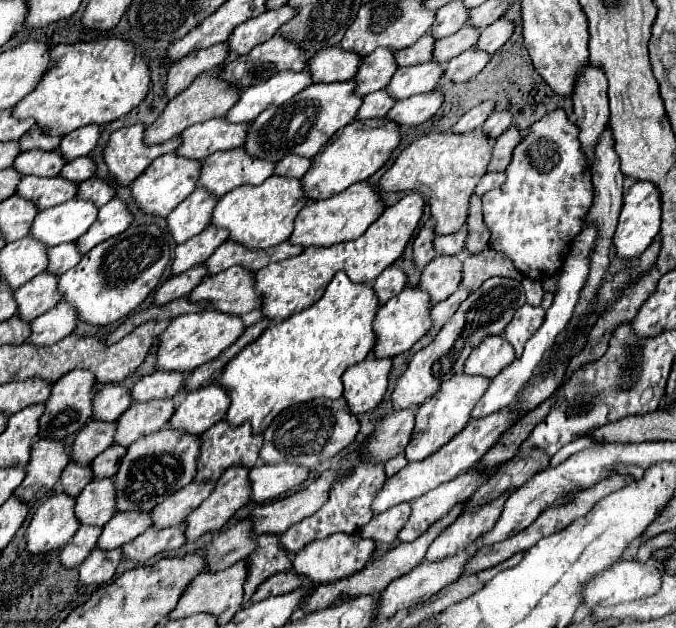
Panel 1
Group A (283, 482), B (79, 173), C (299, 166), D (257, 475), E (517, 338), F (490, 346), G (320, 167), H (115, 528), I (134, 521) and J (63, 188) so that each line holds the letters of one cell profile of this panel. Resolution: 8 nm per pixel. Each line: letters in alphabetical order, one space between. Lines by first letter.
A D
B
C
E
F
G
H I
J

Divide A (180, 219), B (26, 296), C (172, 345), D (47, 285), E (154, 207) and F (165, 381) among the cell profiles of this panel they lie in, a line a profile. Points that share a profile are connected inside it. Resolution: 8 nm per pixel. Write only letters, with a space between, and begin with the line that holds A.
A
B D
C
E
F

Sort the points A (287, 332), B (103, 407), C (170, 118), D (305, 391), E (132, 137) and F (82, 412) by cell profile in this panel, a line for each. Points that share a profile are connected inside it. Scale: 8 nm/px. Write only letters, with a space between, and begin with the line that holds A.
A D
B
C
E
F

